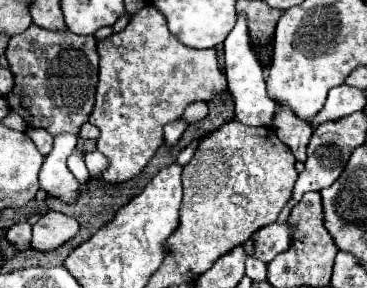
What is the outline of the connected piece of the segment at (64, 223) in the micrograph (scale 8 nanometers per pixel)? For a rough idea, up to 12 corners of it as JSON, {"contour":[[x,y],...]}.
{"contour":[[50,210],[32,226],[32,248],[54,252],[78,222]]}

